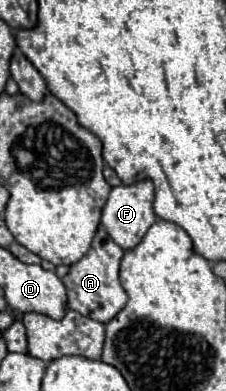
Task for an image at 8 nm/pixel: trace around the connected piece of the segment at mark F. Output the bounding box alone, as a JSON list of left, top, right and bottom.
[101,180,157,248]

